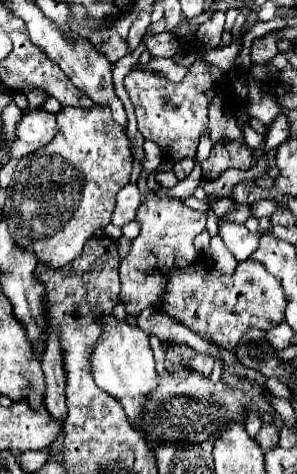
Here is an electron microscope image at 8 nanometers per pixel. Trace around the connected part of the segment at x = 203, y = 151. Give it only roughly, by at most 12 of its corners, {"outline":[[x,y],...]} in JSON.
{"outline":[[204,134],[200,138],[196,160],[202,163],[209,157],[213,142]]}

